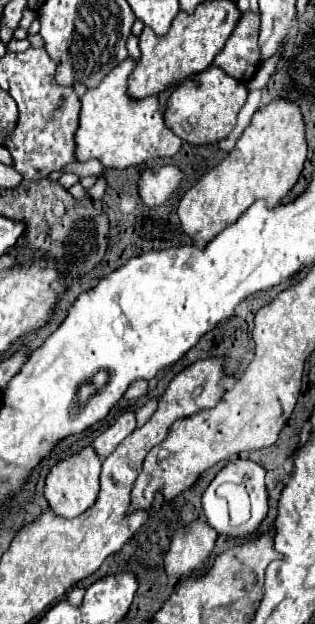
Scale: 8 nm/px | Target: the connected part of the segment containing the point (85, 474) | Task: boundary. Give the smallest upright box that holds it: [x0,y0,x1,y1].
[44,447,102,519]

